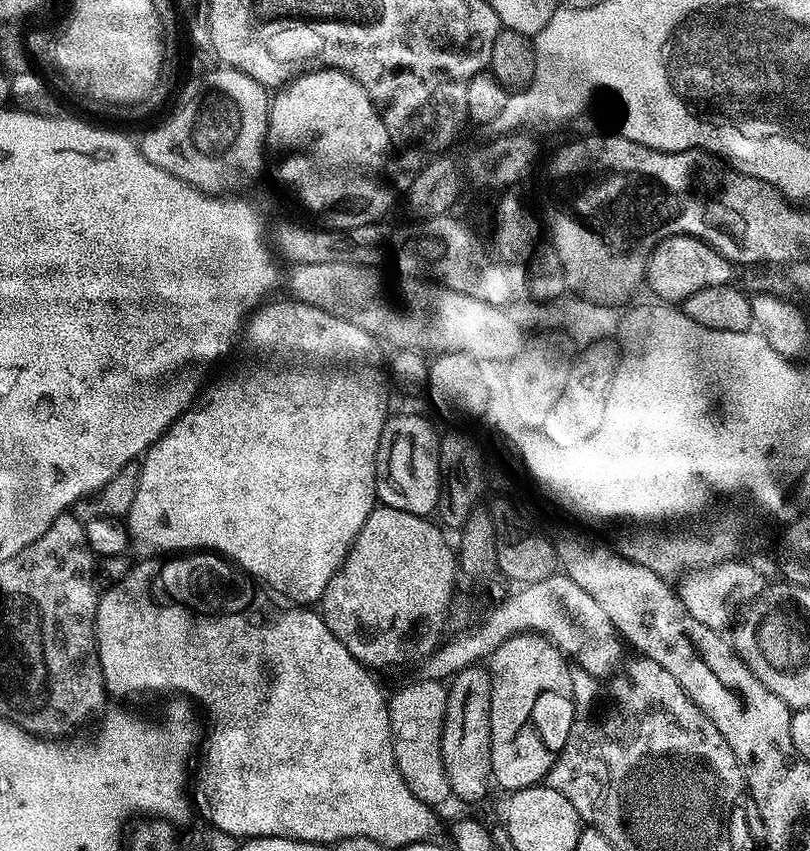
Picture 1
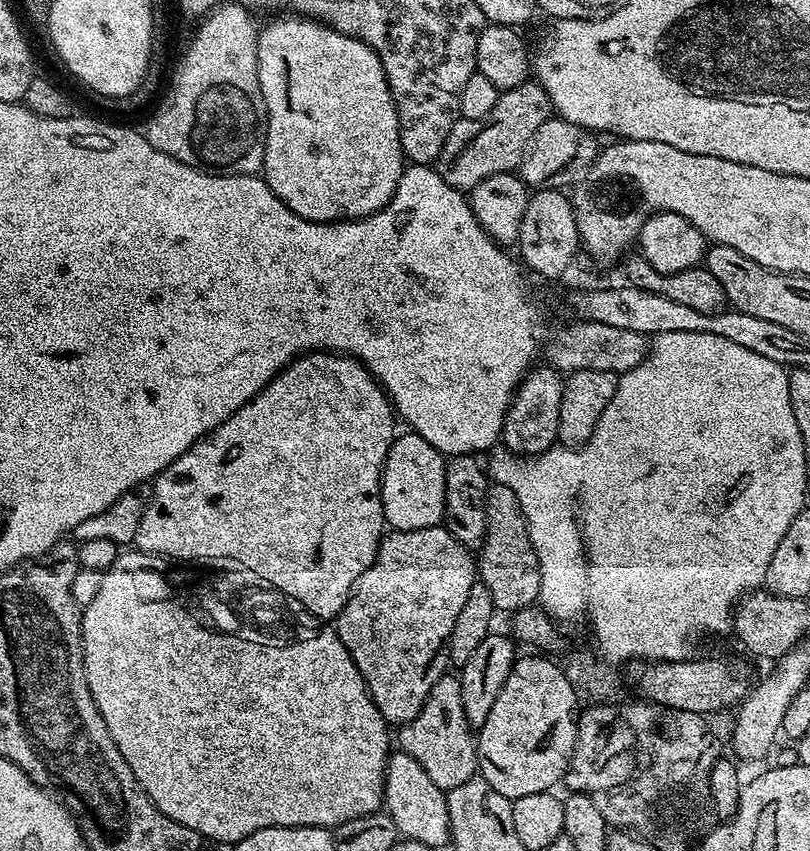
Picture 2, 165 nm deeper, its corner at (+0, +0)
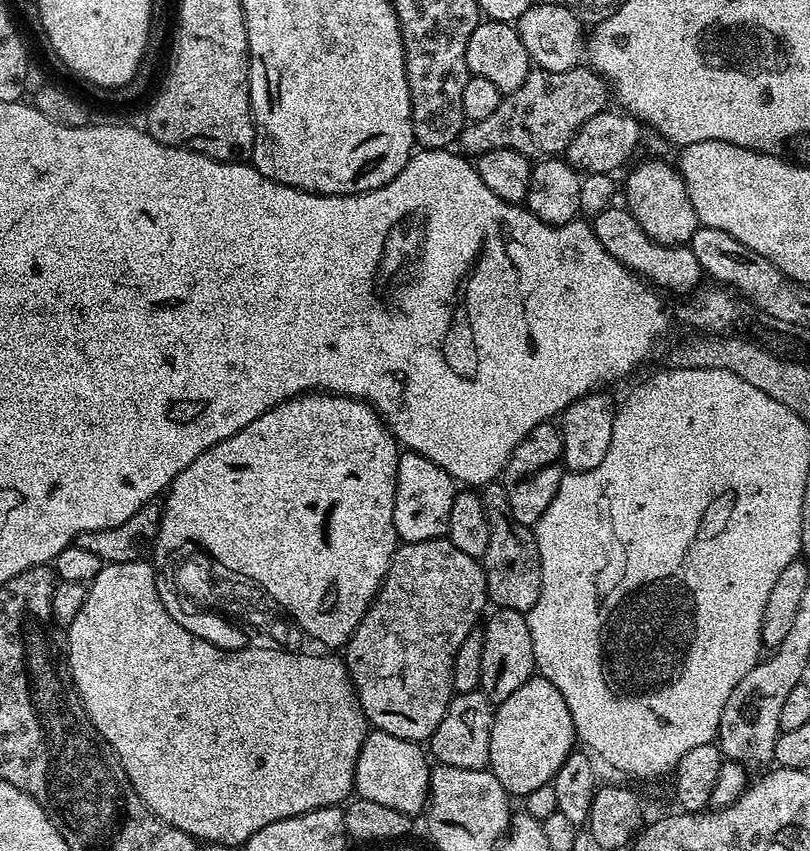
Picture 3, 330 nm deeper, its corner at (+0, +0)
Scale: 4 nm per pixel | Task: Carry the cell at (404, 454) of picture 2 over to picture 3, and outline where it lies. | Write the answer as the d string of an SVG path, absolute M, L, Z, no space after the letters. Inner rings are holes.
M405 451L398 462L396 475L394 526L397 537L405 544L441 539L448 531L450 506L454 506L457 491L457 481L446 474L442 466L430 462L430 458L422 454Z

